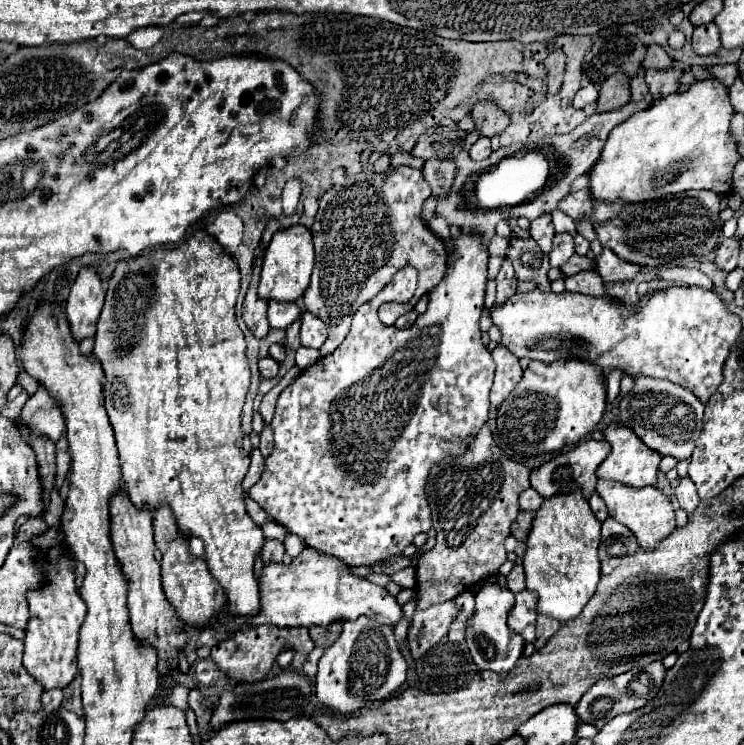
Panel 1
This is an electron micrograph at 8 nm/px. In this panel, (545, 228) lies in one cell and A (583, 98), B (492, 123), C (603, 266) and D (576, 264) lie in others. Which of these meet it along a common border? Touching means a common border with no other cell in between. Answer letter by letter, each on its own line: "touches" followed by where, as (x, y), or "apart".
A: apart
B: apart
C: apart
D: apart

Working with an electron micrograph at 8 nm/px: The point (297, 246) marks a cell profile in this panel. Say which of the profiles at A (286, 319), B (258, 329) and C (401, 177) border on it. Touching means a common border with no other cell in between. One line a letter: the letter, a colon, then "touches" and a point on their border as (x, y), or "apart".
A: touches (282, 302)
B: touches (258, 281)
C: touches (313, 266)

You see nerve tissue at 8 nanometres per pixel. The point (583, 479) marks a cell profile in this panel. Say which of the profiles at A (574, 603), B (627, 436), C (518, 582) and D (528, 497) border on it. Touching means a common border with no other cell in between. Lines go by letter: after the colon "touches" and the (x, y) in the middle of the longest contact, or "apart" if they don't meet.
A: touches (559, 494)
B: touches (604, 459)
C: apart
D: touches (538, 492)

